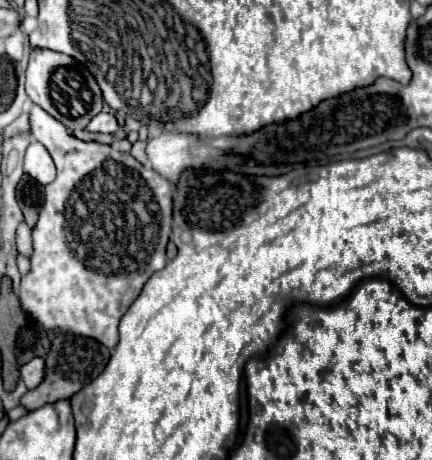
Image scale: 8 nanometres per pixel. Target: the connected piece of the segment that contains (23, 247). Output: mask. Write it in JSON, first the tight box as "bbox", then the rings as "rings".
{"bbox":[16,222,32,256],"rings":[[[22,222],[18,226],[18,232],[16,232],[16,244],[18,244],[18,252],[24,254],[24,256],[30,256],[32,254],[32,238],[30,238],[30,226],[26,222]]]}

